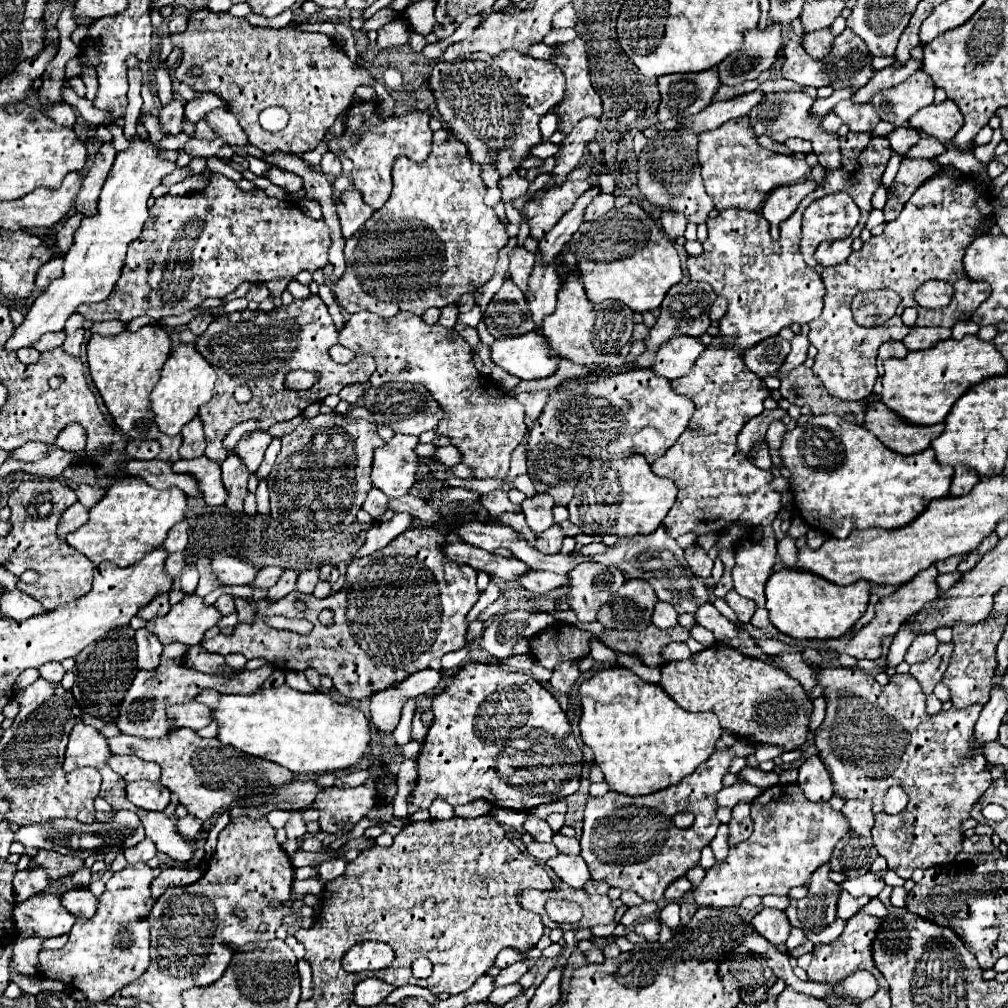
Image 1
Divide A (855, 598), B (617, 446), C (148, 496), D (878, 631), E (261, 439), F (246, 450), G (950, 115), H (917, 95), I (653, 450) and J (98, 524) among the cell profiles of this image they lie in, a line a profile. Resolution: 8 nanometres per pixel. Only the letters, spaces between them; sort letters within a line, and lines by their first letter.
A
B I
C J
D
E F
G
H

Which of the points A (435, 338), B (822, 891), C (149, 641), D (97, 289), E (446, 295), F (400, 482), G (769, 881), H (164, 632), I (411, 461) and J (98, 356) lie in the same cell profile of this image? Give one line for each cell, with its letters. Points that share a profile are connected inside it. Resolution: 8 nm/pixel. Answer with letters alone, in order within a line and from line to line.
A
B
C
D
E
F I
G
H
J

